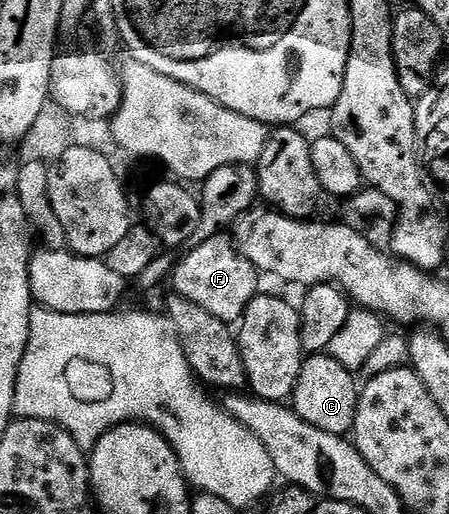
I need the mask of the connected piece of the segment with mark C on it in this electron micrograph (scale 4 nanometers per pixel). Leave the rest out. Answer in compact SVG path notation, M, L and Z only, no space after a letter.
M327 352L305 356L298 383L290 398L291 408L302 419L306 419L310 427L318 427L318 431L326 431L339 437L351 434L358 400L358 381L356 385L352 377L355 377L353 370L342 367L342 363L328 356Z

